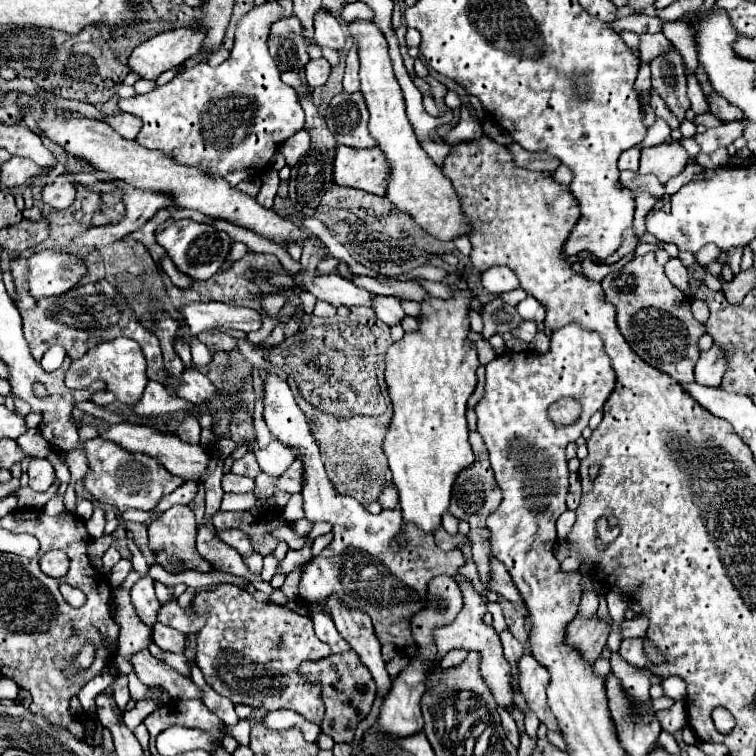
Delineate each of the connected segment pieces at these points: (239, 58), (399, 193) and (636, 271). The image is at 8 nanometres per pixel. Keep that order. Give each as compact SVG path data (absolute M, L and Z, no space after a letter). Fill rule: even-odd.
M265 3L249 11L237 25L235 47L229 59L221 65L209 67L207 63L197 63L163 87L157 87L145 95L119 99L119 111L131 113L143 121L137 143L145 145L147 149L161 149L163 153L177 157L177 161L197 165L197 169L201 171L225 177L233 187L239 181L251 177L255 171L259 173L261 167L265 169L279 145L287 137L297 133L305 121L297 93L279 79L279 69L267 51L269 27L273 25L273 21L281 19L279 13L281 7L277 3Z
M353 21L349 25L349 31L359 45L361 93L365 95L367 109L371 113L369 133L379 143L377 147L385 153L385 159L389 163L387 199L397 209L415 217L427 233L441 241L449 241L459 233L467 233L469 225L461 213L461 203L457 201L457 193L451 181L443 175L443 171L437 169L437 165L429 159L429 155L413 137L413 129L409 129L401 87L393 77L385 37L381 37L381 31L373 25L373 21Z
M647 253L645 257L625 263L619 271L609 273L601 285L609 303L617 307L617 325L631 349L645 359L645 363L671 375L675 381L691 383L693 367L699 359L697 339L705 333L705 327L693 317L687 295L667 279L665 269L657 263L655 255ZM647 307L655 307L653 313L639 313Z

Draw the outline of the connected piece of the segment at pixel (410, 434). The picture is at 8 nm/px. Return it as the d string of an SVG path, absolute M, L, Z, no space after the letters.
M453 291L453 297L443 301L429 297L421 307L421 327L417 333L405 333L399 343L393 343L385 359L385 381L393 403L393 421L383 441L383 451L389 459L393 485L399 493L403 525L415 525L425 533L435 533L441 527L441 517L451 503L453 483L461 471L473 467L475 455L469 445L469 430L465 421L467 399L477 385L477 351L467 345L467 311L473 299L471 291Z

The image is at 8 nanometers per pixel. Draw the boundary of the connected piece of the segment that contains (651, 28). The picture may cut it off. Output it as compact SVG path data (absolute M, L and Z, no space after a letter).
M639 13L639 15L629 15L629 17L623 17L623 19L615 19L615 21L609 23L609 27L617 33L631 31L635 35L645 35L645 33L659 33L661 31L661 21Z

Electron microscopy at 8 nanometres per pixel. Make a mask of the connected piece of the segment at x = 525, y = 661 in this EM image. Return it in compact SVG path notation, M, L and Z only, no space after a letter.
M523 653L521 661L517 663L519 677L521 677L521 691L525 693L529 709L539 717L539 721L549 729L559 733L559 725L555 715L551 713L545 697L545 689L549 685L549 671L533 659L531 653Z

